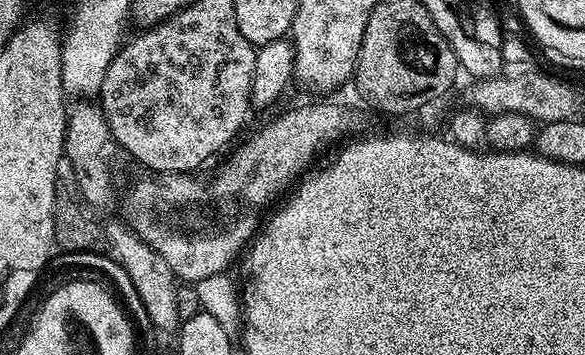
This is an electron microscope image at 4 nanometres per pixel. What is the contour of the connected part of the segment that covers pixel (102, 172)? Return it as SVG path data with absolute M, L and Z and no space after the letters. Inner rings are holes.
M79 101L74 108L70 108L66 120L66 137L64 154L70 161L77 187L82 195L80 198L90 207L103 207L110 203L113 197L113 163L111 157L117 153L117 146L106 123L106 117L100 106L91 101Z

